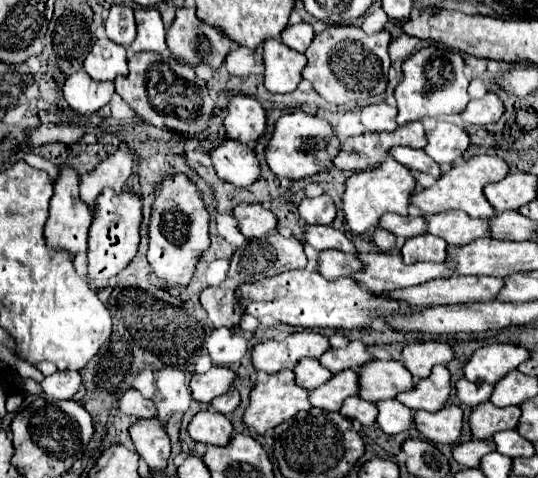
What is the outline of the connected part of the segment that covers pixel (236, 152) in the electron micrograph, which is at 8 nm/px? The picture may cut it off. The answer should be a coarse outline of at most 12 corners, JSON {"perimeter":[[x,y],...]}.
{"perimeter":[[224,140],[210,150],[218,176],[250,186],[260,176],[254,150]]}

